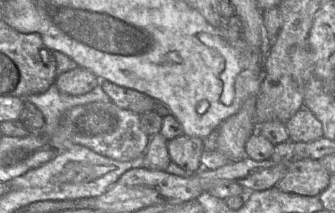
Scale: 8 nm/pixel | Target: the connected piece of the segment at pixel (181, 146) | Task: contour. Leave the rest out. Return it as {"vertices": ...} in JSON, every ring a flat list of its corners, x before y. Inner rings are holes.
{"vertices":[[183,133,168,140,167,148,171,161,189,174,197,173,202,169,200,161,204,151,202,139]]}

